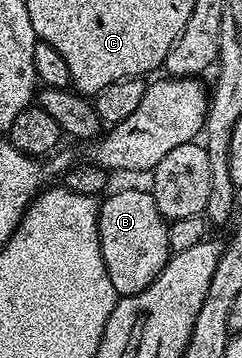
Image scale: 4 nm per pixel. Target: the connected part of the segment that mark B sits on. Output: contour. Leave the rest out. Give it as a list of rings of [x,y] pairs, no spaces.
[[[120,189],[99,202],[100,218],[98,235],[100,236],[102,259],[106,272],[114,285],[114,291],[120,297],[129,297],[140,293],[166,267],[170,256],[168,245],[169,222],[158,211],[151,192],[144,189]]]

